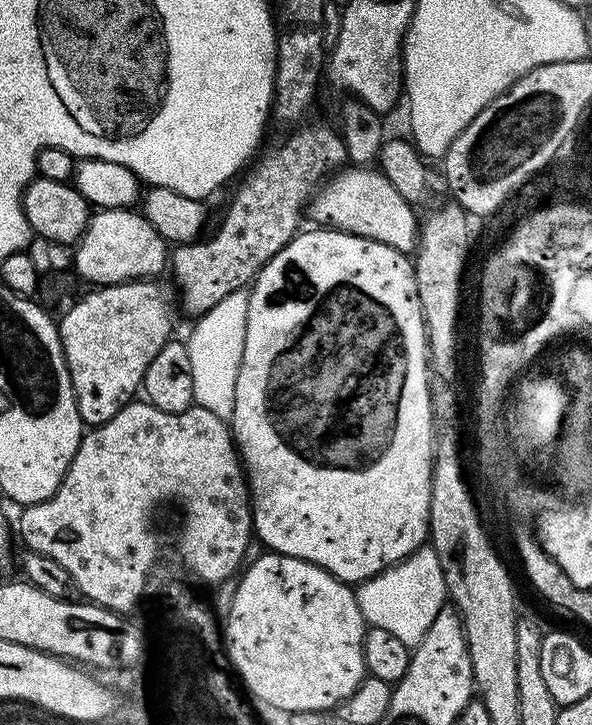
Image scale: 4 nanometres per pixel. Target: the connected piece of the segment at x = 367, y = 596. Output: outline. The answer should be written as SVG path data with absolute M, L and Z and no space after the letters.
M428 546L417 548L399 564L363 581L355 593L365 625L390 630L390 634L409 646L422 642L426 630L430 630L430 622L446 607L444 571L436 553Z

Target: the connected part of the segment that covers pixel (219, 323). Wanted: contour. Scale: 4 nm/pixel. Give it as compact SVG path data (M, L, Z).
M231 292L222 302L215 304L210 311L203 313L200 320L186 337L190 374L194 378L193 401L199 407L218 414L227 421L234 410L234 386L244 353L246 342L246 318L248 317L248 298L240 292Z

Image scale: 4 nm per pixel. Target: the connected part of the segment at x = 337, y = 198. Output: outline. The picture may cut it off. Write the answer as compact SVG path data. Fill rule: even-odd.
M352 166L349 172L343 172L336 174L341 176L334 177L317 194L316 201L315 196L311 201L310 212L312 208L313 214L320 219L317 221L321 225L339 228L342 232L353 232L356 236L366 236L369 240L377 240L407 253L418 236L417 209L406 198L402 198L398 190L394 190L383 172L371 172L368 166Z

